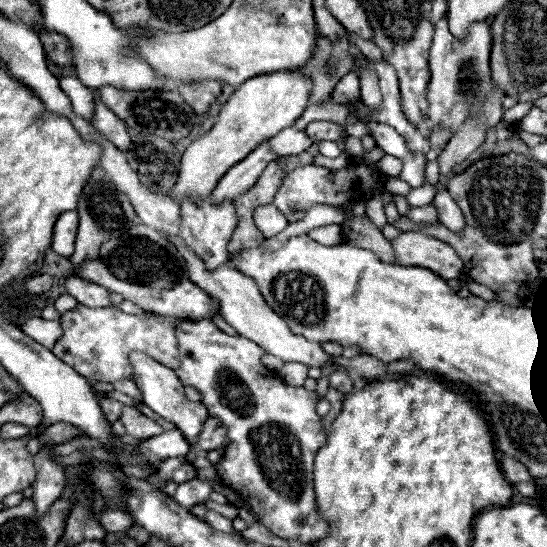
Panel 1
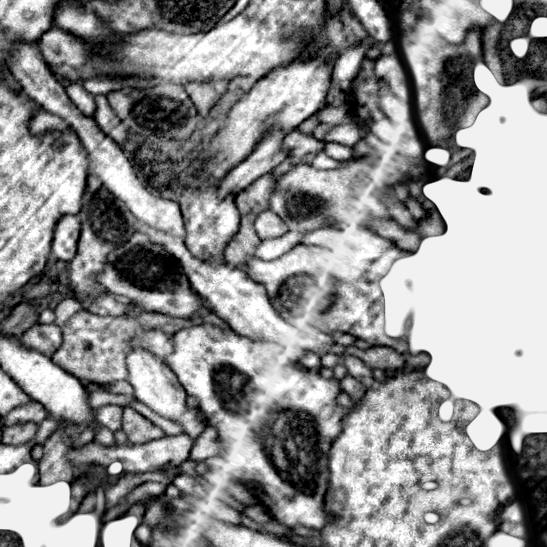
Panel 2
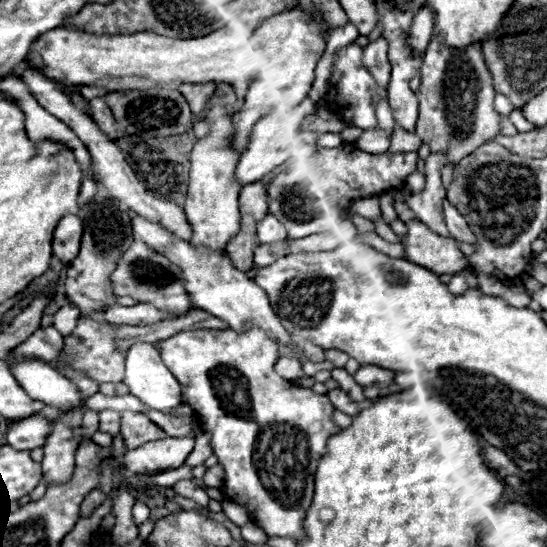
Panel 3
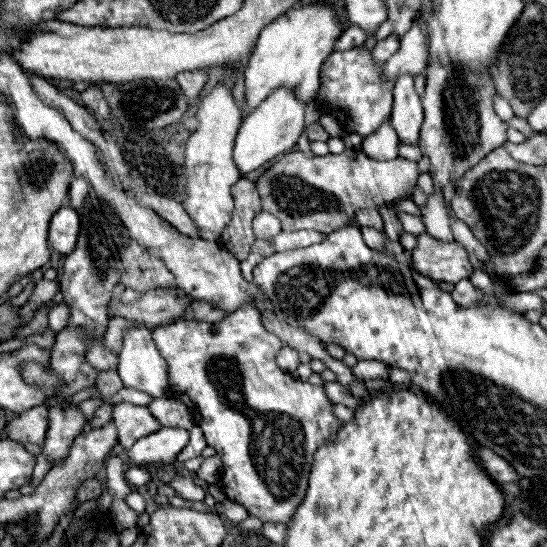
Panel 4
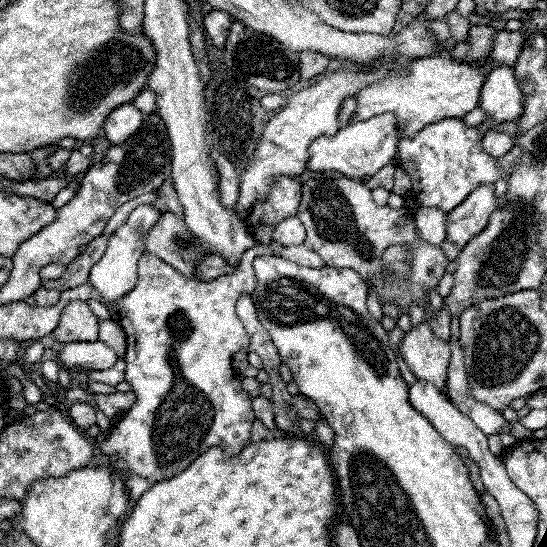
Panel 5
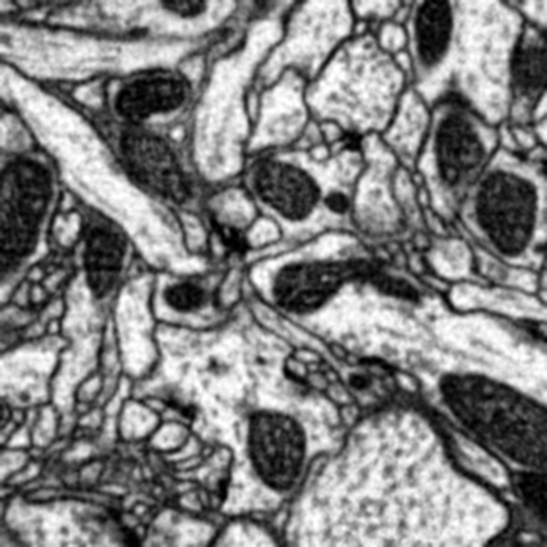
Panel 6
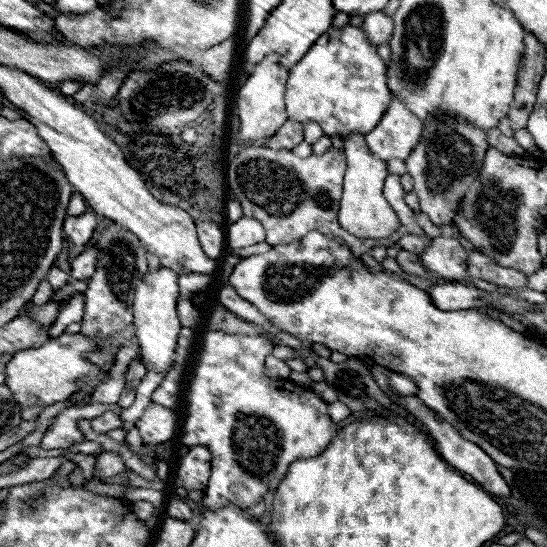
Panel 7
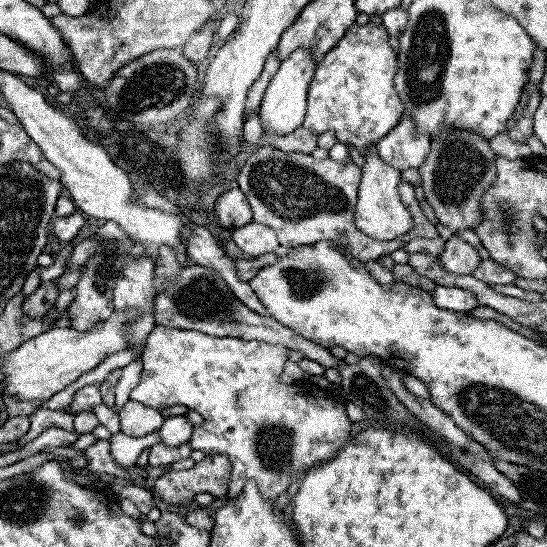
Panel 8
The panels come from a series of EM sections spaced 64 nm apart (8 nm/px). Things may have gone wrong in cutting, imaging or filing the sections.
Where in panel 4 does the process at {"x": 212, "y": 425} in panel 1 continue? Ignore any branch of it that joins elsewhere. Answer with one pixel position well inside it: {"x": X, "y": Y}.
{"x": 198, "y": 444}

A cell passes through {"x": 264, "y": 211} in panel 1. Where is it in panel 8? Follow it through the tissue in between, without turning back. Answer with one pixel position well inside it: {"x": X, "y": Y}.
{"x": 256, "y": 240}

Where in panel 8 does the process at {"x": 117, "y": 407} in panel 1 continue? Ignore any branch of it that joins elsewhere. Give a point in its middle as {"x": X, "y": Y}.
{"x": 85, "y": 423}

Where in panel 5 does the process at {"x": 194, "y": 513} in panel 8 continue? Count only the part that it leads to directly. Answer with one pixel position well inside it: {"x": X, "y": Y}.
{"x": 81, "y": 414}

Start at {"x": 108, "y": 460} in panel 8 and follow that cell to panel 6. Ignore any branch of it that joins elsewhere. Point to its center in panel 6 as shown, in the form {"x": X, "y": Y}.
{"x": 90, "y": 474}

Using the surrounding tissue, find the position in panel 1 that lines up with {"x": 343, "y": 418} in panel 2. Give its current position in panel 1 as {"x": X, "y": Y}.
{"x": 327, "y": 429}

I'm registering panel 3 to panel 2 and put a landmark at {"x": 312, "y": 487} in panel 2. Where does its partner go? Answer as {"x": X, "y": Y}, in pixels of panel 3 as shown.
{"x": 301, "y": 504}

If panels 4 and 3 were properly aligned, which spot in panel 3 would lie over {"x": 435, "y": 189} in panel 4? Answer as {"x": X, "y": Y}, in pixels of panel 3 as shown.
{"x": 431, "y": 182}

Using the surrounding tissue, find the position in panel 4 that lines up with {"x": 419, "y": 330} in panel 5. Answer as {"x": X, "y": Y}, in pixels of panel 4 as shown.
{"x": 426, "y": 242}

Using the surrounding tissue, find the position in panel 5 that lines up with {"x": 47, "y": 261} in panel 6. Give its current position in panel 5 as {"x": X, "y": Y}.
{"x": 90, "y": 140}

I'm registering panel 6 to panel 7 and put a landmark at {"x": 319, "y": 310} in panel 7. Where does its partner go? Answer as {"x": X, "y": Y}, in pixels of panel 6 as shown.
{"x": 334, "y": 312}

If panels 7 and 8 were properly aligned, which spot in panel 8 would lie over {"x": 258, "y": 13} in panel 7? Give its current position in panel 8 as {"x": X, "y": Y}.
{"x": 284, "y": 17}

